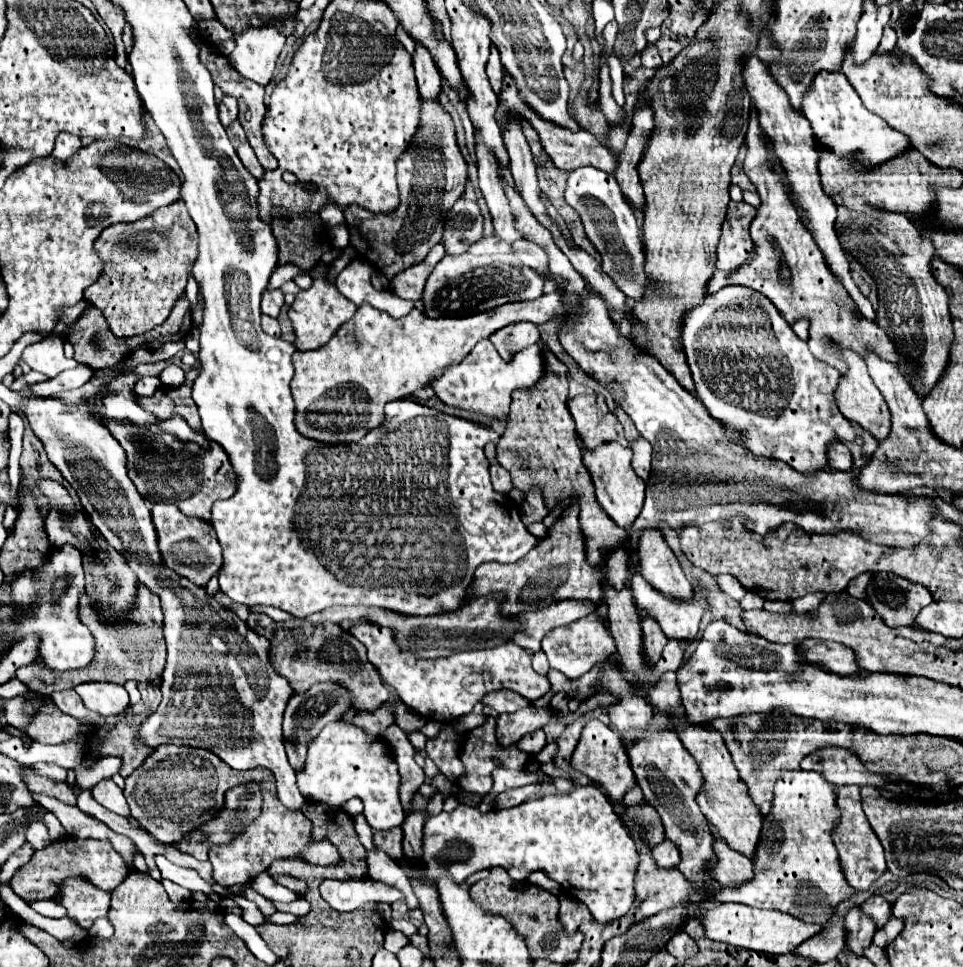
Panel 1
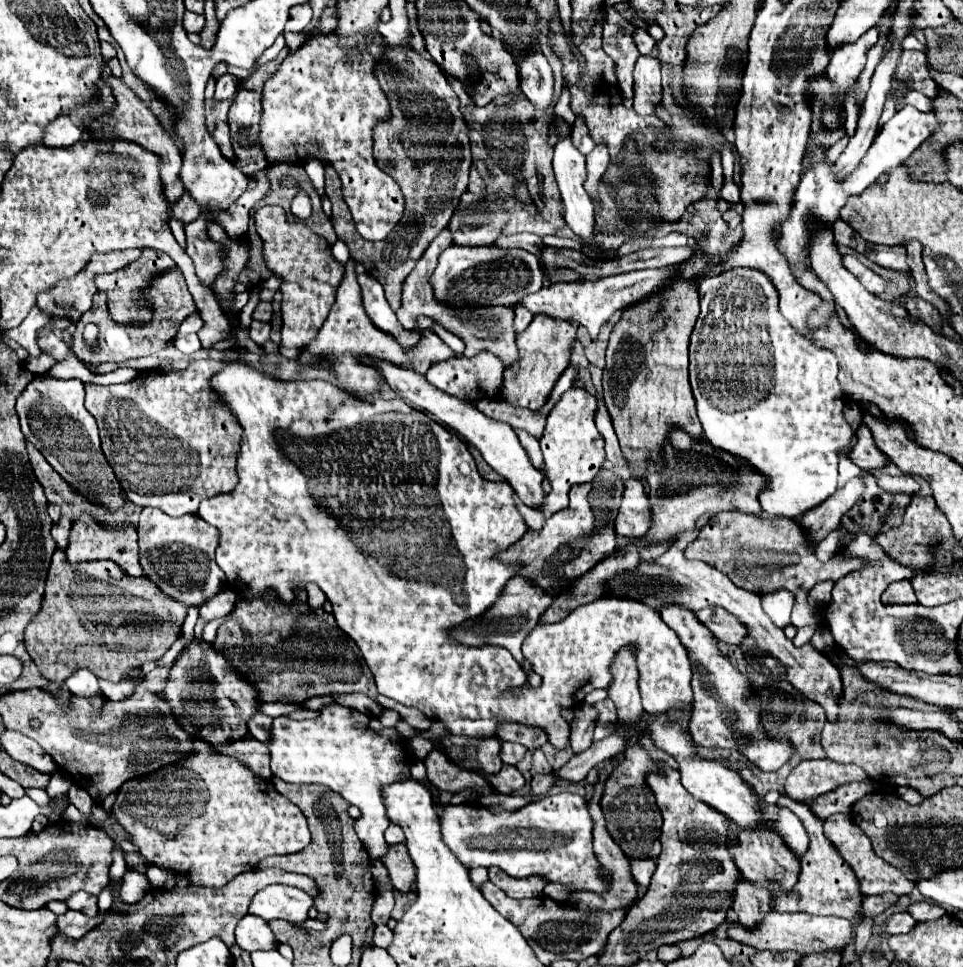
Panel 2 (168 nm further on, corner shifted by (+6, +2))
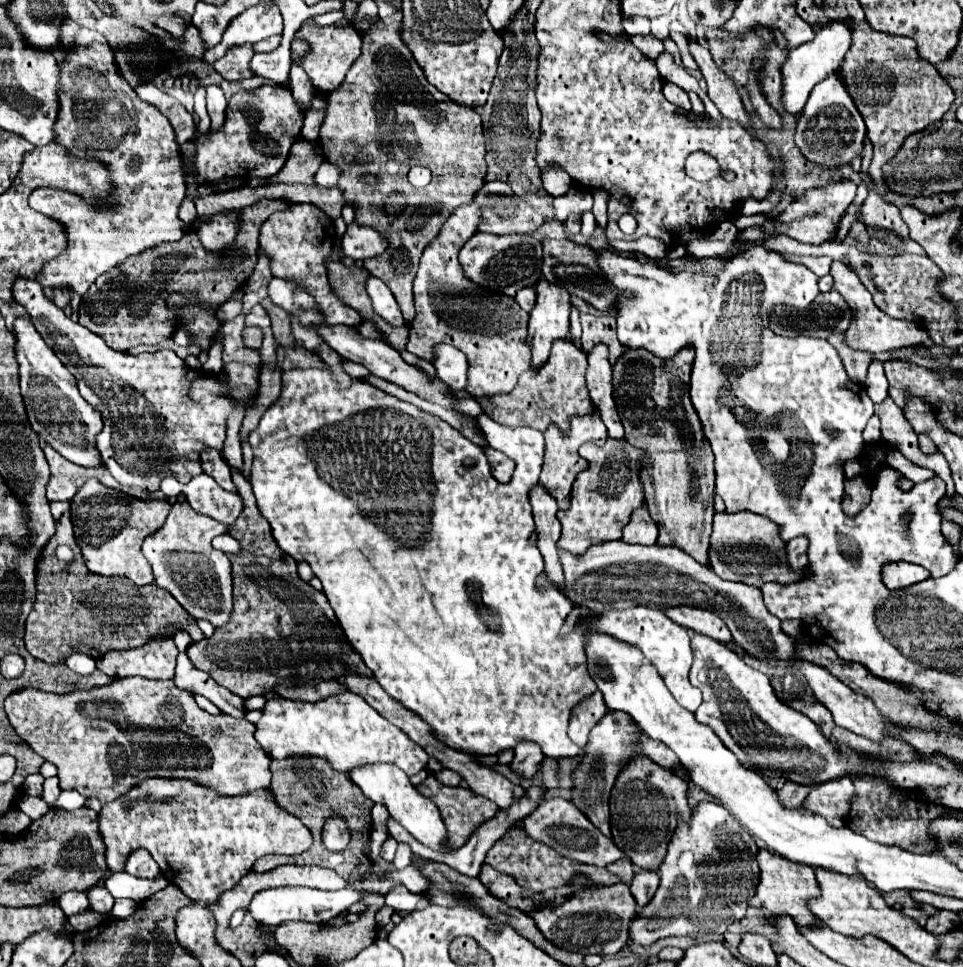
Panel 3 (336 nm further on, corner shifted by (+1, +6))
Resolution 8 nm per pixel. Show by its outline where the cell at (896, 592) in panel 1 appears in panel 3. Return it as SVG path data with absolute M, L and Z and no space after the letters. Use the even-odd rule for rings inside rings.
M902 561L890 563L890 565L886 565L886 569L882 569L882 581L888 589L908 587L908 585L914 585L928 577L930 577L930 573L924 567L912 565L912 563L902 563Z

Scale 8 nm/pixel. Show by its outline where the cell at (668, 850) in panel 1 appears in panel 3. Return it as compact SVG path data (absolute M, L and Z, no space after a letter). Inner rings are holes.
M638 871L634 875L632 885L630 885L630 893L632 893L638 907L644 907L650 901L650 897L654 897L658 883L660 883L660 879L658 879L658 873L654 873L654 871L652 873L650 871Z

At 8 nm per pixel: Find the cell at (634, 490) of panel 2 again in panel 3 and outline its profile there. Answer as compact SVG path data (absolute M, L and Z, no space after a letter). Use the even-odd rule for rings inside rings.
M640 507L634 511L630 523L624 527L626 543L638 543L638 545L654 545L658 539L658 527L652 521L646 507Z

